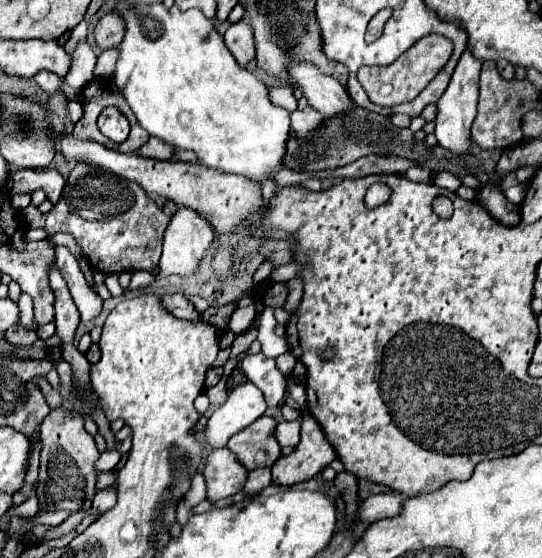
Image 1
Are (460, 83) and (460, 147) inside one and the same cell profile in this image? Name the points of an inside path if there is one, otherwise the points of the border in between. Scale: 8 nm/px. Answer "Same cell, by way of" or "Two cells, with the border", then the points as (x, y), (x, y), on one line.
Same cell, by way of (455, 106)

